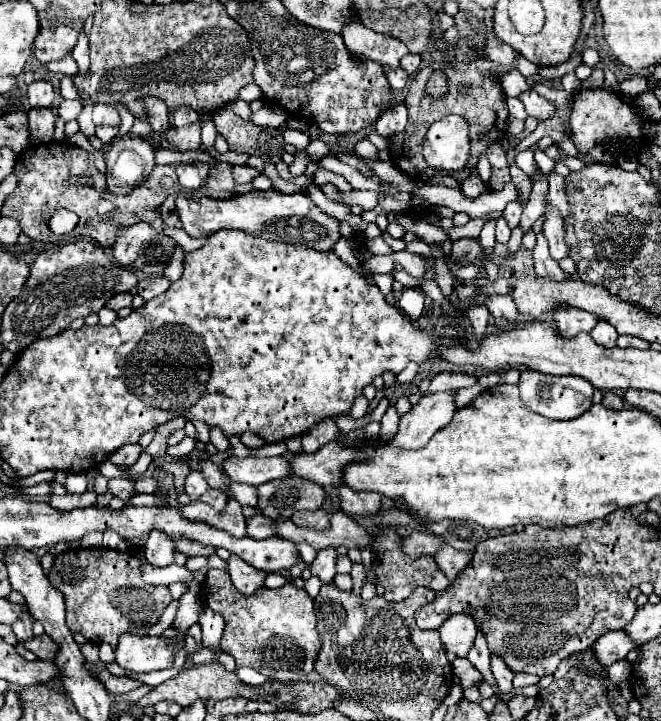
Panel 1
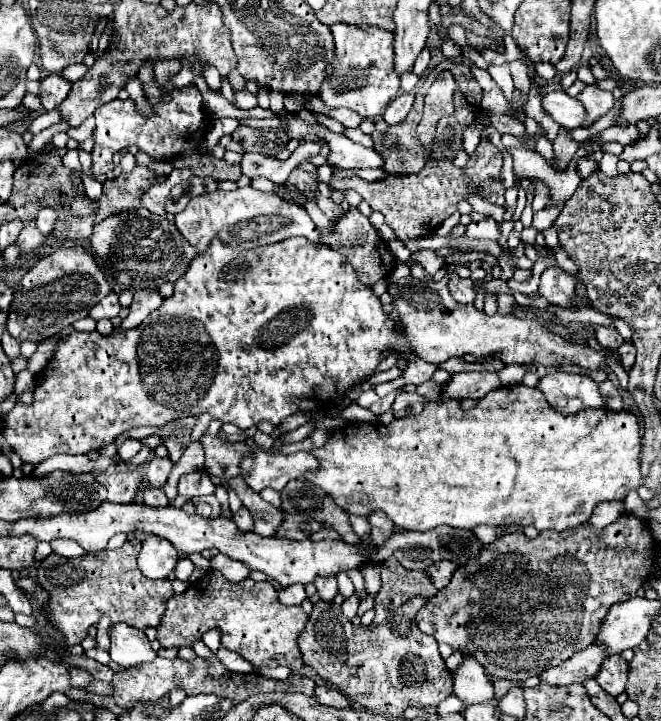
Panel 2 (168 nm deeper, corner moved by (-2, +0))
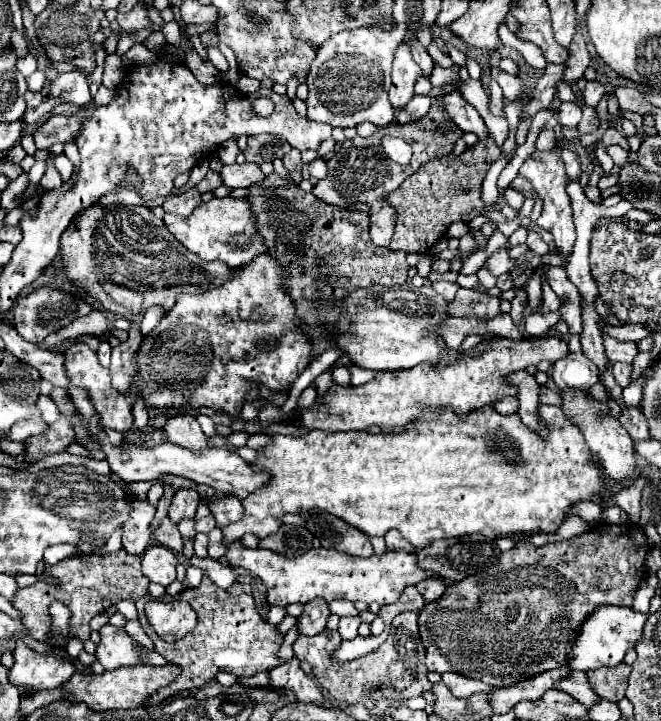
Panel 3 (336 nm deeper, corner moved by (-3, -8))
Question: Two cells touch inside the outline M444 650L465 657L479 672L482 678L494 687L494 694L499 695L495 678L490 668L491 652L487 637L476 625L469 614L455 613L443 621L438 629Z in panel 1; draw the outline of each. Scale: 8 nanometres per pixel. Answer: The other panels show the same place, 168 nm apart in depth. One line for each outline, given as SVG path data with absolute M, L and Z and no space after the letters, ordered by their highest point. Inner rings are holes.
M455 613L438 629L444 650L464 657L475 641L479 626L469 614Z
M478 629L473 646L471 646L469 652L467 652L467 655L464 657L481 672L482 678L494 687L494 694L499 695L500 691L497 688L495 678L490 668L491 652L488 647L487 637L482 629Z

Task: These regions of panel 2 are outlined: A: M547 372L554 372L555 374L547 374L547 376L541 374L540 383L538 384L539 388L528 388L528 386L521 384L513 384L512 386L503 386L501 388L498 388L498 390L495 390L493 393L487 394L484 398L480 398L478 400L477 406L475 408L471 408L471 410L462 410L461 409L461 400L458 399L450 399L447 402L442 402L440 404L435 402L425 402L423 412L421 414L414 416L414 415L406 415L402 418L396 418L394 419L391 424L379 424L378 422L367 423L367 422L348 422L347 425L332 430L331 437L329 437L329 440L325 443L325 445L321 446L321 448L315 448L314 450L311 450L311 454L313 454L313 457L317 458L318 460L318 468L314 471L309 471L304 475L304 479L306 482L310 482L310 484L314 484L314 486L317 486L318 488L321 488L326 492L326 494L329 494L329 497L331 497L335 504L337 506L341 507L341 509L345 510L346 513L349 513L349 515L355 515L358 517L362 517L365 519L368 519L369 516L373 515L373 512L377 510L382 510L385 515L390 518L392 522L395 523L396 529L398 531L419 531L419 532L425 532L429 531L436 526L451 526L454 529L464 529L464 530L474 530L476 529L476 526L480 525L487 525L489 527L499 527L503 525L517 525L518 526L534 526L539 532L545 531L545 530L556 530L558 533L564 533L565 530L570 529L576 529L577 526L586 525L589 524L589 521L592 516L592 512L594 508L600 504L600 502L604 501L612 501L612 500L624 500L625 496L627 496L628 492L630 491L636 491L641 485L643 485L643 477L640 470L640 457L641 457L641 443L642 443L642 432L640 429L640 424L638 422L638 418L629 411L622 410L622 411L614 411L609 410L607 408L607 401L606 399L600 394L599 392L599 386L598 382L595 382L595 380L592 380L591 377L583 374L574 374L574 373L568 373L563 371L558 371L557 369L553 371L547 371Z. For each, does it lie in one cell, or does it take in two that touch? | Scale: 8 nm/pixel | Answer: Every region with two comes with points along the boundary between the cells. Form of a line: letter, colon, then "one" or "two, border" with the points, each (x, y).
A: two, border (538, 388), (546, 398), (546, 401), (561, 413), (573, 414), (581, 410), (608, 409)

